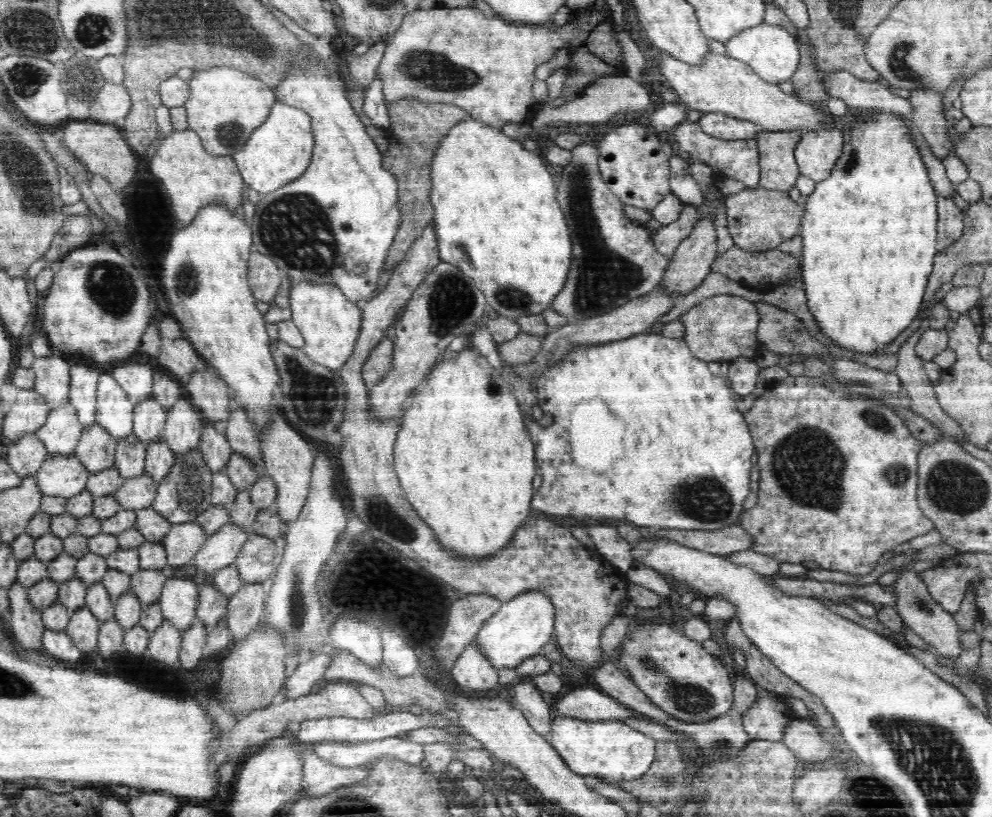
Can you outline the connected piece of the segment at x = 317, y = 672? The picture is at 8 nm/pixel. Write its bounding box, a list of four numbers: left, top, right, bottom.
[272,646,334,704]

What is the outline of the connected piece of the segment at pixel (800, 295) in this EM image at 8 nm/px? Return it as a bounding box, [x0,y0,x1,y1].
[760,285,820,332]

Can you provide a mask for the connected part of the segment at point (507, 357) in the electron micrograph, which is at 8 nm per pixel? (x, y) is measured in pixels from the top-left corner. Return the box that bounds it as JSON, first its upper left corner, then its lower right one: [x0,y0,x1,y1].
[498,332,543,365]

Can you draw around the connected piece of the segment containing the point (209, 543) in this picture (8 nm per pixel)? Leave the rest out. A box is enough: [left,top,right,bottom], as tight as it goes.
[192,522,249,576]

